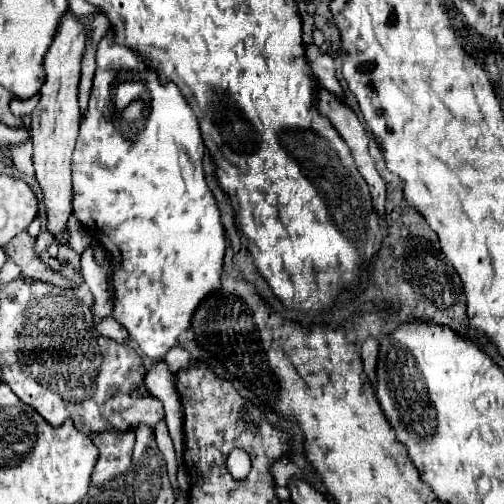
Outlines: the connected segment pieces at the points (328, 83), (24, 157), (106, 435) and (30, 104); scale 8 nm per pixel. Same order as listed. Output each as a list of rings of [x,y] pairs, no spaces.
[[[315,44],[305,46],[305,58],[307,58],[307,64],[311,66],[311,72],[313,72],[315,80],[319,82],[319,86],[323,86],[329,92],[335,92],[339,98],[343,98],[343,88],[335,76],[333,58],[325,50],[317,48]]]
[[[31,142],[9,146],[11,160],[23,174],[33,174],[33,162],[31,162]]]
[[[103,430],[89,434],[93,444],[99,450],[99,458],[93,470],[93,482],[95,484],[105,484],[113,480],[115,476],[123,474],[131,466],[131,452],[133,452],[133,442],[135,442],[135,432],[117,432],[117,430]]]
[[[39,94],[29,98],[29,100],[19,100],[19,98],[13,98],[11,100],[11,110],[17,118],[23,118],[23,116],[29,116],[31,110],[37,106],[37,100],[39,100]]]

